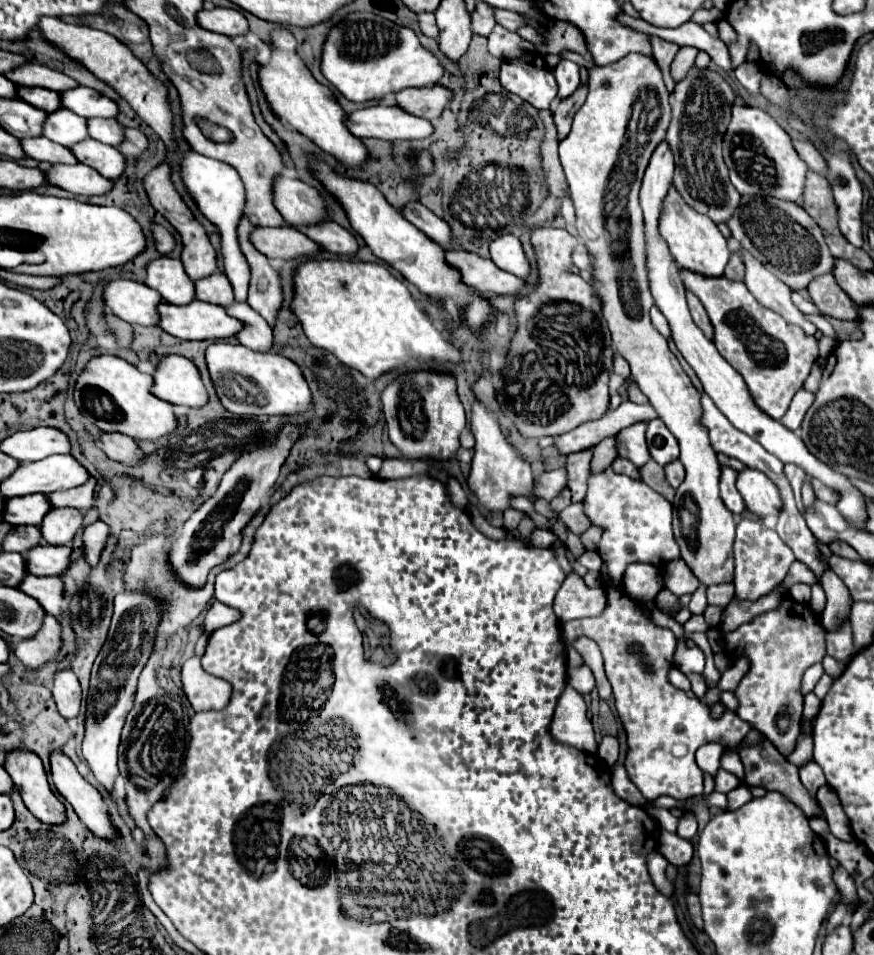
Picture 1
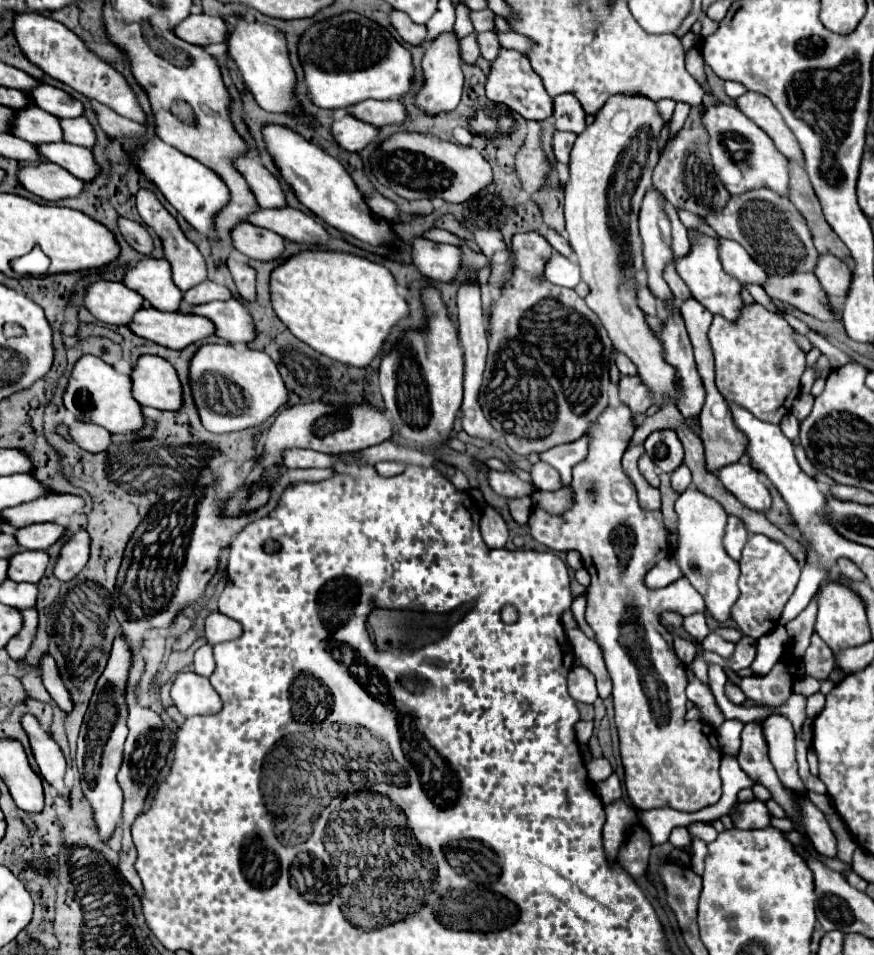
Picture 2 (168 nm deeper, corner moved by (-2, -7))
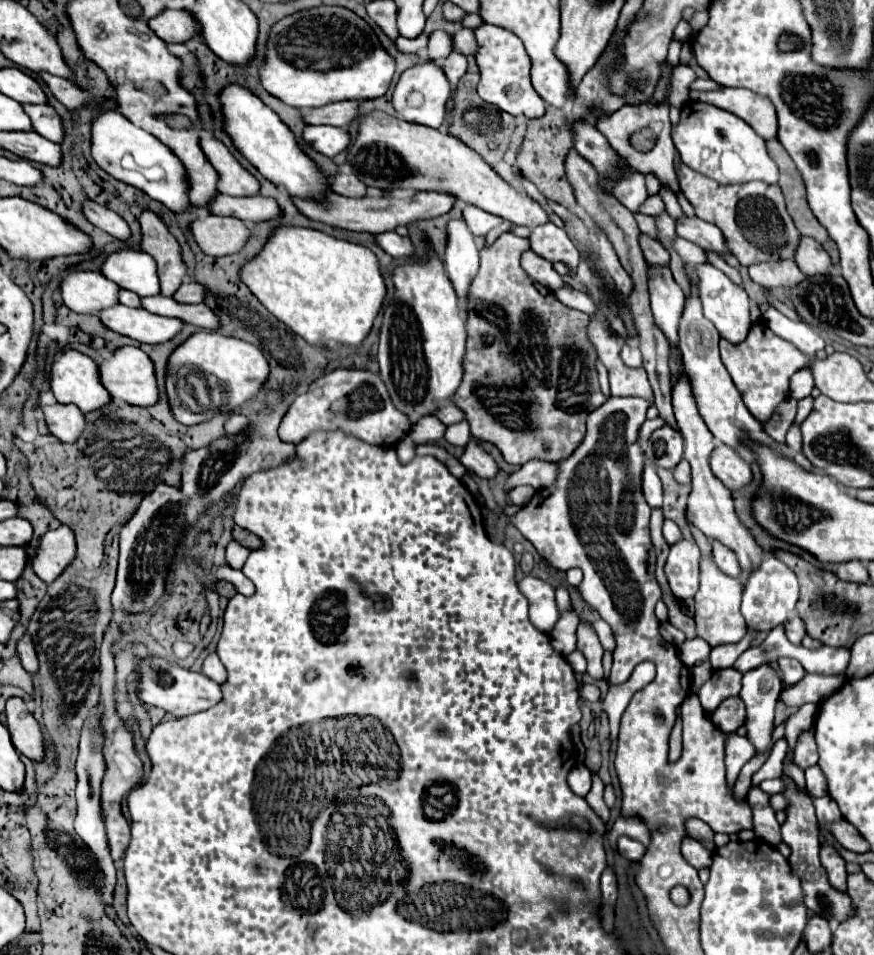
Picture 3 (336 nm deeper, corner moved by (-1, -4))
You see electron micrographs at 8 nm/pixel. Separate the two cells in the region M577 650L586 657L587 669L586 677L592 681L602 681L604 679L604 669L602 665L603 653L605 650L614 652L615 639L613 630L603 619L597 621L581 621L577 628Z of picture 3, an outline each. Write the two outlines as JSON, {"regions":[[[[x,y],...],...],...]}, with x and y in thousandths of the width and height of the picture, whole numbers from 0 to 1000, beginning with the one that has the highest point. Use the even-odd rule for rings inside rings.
{"regions":[[[[690,648],[680,650],[678,652],[672,651],[670,653],[677,658],[686,671],[691,681],[703,683],[704,680],[704,669],[701,660],[696,655],[696,652],[692,652]]],[[[665,650],[660,658],[660,681],[665,682],[670,688],[672,701],[669,704],[670,709],[677,713],[689,713],[691,711],[691,701],[689,696],[690,684],[692,681],[682,666],[680,660],[670,653],[669,650]]]]}

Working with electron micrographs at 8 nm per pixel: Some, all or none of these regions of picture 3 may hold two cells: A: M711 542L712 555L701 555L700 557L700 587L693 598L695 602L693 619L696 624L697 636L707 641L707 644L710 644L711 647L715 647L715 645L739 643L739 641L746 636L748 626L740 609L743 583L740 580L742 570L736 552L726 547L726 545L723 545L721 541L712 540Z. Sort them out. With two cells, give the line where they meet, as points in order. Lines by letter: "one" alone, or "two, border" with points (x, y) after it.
A: two, border (712, 553), (713, 561), (724, 572), (739, 578)

